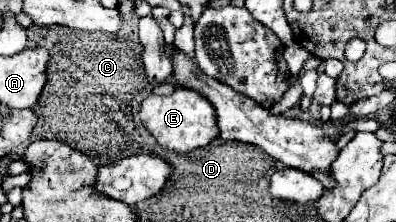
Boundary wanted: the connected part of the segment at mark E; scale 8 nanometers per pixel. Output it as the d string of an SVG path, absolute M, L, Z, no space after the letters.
M177 88L171 96L149 94L141 104L139 120L147 128L147 132L157 140L159 146L177 154L189 154L197 148L203 148L219 134L213 106L203 96L183 88Z

